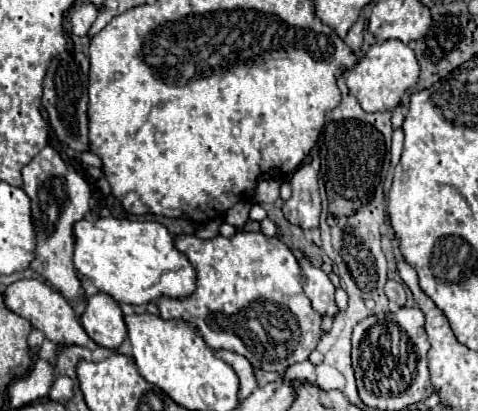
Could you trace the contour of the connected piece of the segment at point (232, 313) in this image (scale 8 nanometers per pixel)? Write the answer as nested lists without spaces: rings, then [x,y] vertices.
[[[237,231],[225,239],[221,235],[213,239],[199,239],[195,235],[177,235],[173,241],[175,249],[181,251],[197,273],[195,291],[185,299],[161,297],[157,307],[163,319],[185,319],[201,333],[203,341],[211,349],[227,349],[239,353],[251,361],[251,365],[263,371],[283,373],[289,365],[305,361],[321,339],[321,315],[311,309],[311,303],[301,287],[301,269],[287,245],[277,237],[261,233]]]

